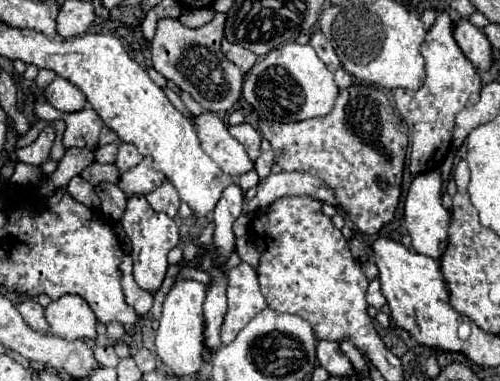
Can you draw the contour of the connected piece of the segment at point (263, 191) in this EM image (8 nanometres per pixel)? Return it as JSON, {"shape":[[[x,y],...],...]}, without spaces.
{"shape":[[[281,172],[271,174],[263,184],[259,184],[257,196],[247,202],[247,214],[255,216],[259,210],[267,208],[271,202],[283,196],[311,196],[313,200],[319,200],[323,204],[341,208],[335,192],[331,192],[331,188],[327,188],[327,184],[323,184],[319,178],[307,172]]]}

